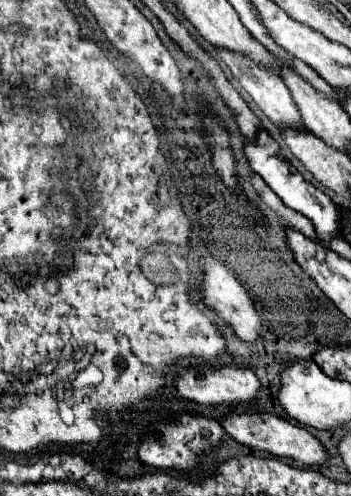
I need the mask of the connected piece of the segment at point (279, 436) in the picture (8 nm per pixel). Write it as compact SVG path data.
M268 413L228 415L222 419L222 427L232 439L236 439L238 443L242 443L250 449L256 449L256 451L266 451L276 457L290 457L302 465L322 465L328 461L326 447L312 433L308 433L306 429L302 429L286 419L280 419L280 417L274 417Z

